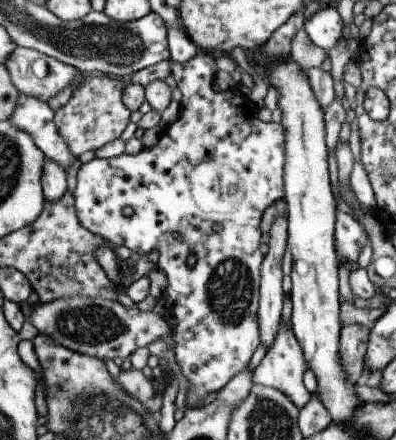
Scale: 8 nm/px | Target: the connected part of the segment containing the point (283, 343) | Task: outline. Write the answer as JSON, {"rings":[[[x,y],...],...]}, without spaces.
{"rings":[[[288,321],[278,323],[271,345],[267,348],[259,364],[252,370],[253,384],[261,384],[278,389],[284,393],[298,408],[302,408],[308,402],[311,393],[307,392],[302,385],[302,374],[306,370],[303,352],[290,328]]]}

